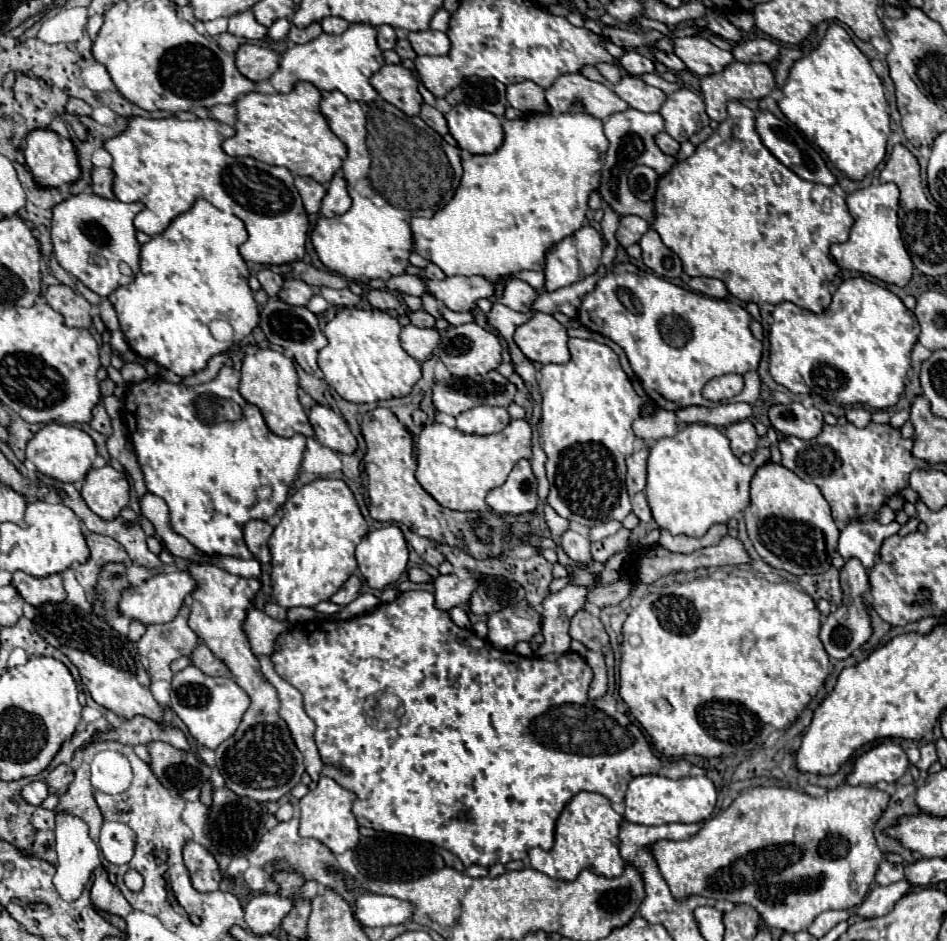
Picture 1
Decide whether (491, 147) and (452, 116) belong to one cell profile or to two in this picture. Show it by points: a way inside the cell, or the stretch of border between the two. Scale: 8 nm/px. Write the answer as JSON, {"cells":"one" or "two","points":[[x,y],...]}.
{"cells":"one","points":[[476,144],[453,125]]}

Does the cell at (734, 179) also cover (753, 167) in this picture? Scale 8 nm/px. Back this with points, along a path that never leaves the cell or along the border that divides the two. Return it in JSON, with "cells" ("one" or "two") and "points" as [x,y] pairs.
{"cells":"one","points":[[743,180],[745,164]]}

